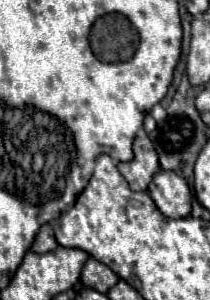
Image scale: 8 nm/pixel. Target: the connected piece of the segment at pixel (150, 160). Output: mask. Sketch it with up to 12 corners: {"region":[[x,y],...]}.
{"region":[[147,134],[135,136],[119,172],[131,190],[147,190],[159,160]]}

